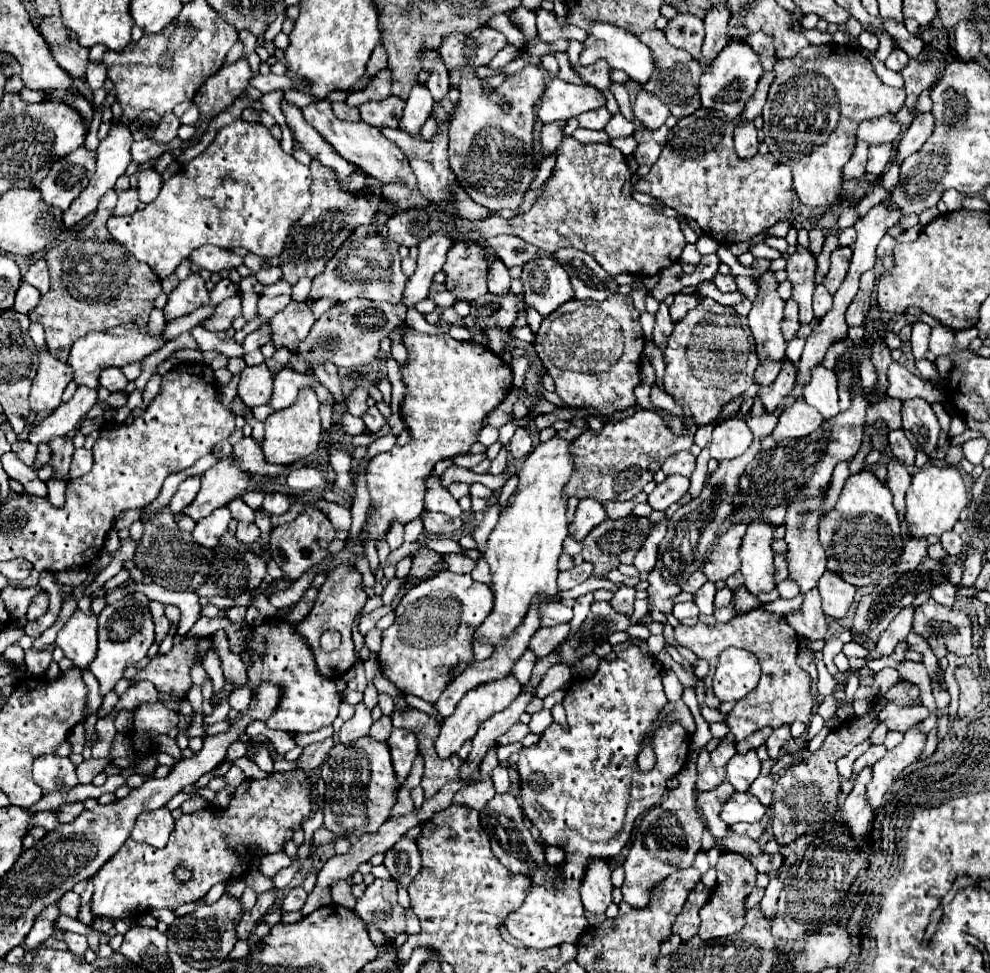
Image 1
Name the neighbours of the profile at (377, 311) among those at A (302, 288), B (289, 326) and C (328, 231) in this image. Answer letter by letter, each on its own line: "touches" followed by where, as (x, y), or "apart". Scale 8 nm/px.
A: apart
B: touches (307, 334)
C: apart

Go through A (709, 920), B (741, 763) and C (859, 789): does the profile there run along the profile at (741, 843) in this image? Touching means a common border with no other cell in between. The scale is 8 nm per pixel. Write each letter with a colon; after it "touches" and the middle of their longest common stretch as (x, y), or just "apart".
A: touches (740, 853)
B: apart
C: apart

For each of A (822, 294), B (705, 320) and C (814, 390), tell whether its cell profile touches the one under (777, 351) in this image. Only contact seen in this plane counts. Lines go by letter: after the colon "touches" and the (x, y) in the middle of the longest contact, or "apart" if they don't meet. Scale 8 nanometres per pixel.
A: apart
B: touches (753, 339)
C: apart

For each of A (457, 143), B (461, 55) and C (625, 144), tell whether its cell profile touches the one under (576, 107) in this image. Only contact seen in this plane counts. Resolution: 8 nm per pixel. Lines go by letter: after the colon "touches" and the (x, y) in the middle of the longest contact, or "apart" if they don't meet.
A: touches (545, 88)
B: apart
C: apart

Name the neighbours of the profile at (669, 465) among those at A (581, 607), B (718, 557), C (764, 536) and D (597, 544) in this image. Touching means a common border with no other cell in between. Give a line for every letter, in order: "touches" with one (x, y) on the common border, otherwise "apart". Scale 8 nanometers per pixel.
A: apart
B: apart
C: apart
D: apart

